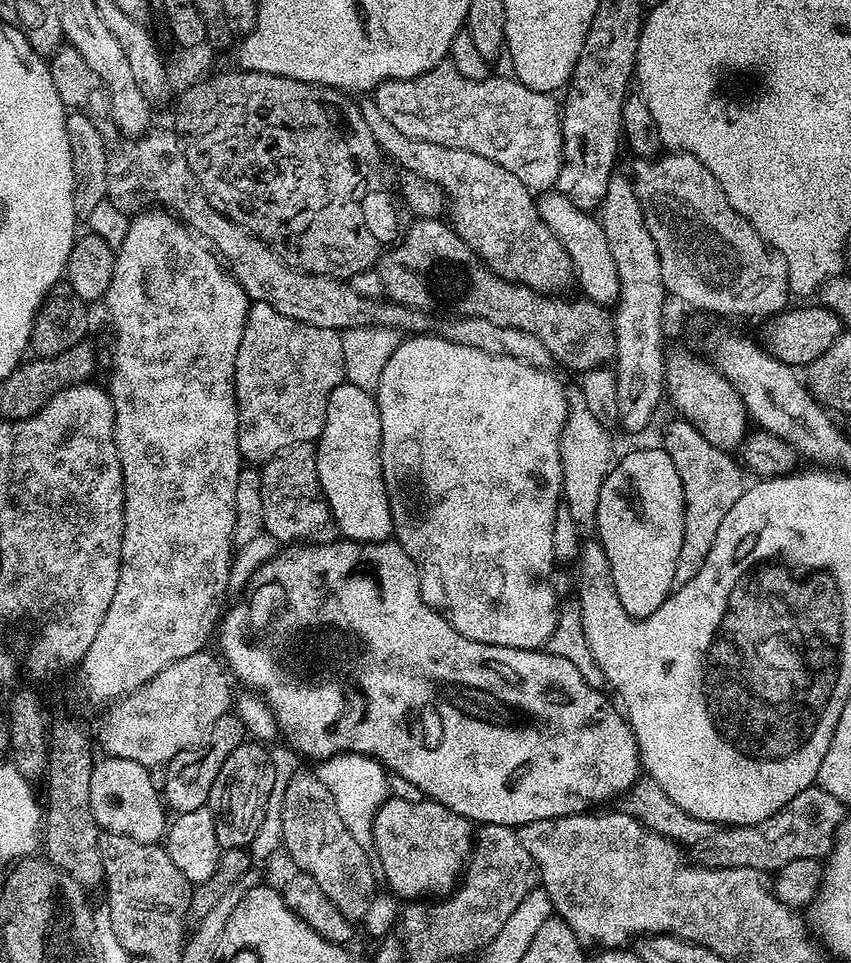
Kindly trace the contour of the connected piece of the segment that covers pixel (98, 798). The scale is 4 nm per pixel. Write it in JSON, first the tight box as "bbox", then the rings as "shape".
{"bbox":[90,755,166,844],"shape":[[[105,755],[100,759],[93,763],[90,774],[90,810],[94,814],[98,827],[104,832],[122,834],[126,838],[134,838],[138,842],[146,842],[147,844],[163,841],[166,835],[166,819],[164,820],[166,805],[157,781],[156,784],[152,781],[153,773],[130,758]]]}

